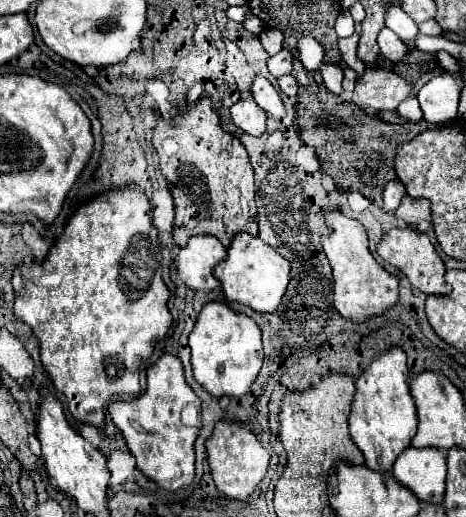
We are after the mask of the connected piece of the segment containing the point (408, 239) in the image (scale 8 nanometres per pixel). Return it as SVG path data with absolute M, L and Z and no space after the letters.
M392 227L382 239L380 243L376 245L376 251L378 255L390 263L390 265L396 265L406 277L408 281L424 291L426 295L448 295L450 293L450 285L446 283L444 279L444 273L446 273L446 267L442 263L442 259L436 255L436 249L434 245L430 243L428 235L426 233L420 233L416 227Z

